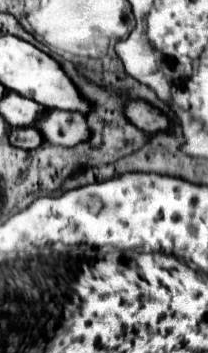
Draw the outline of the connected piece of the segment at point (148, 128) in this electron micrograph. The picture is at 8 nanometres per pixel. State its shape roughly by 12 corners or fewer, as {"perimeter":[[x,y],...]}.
{"perimeter":[[147,101],[129,103],[125,115],[155,135],[169,131],[171,121]]}

